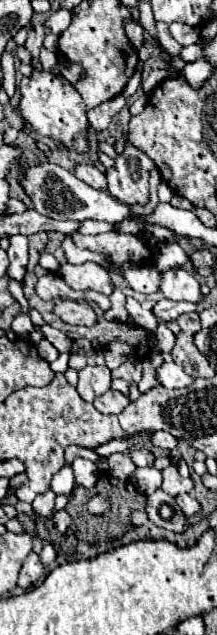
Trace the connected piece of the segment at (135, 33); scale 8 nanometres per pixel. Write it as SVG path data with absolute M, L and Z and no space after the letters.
M130 18L130 20L126 20L126 28L124 30L126 30L126 36L128 36L130 44L134 44L134 50L140 50L142 42L144 42L144 38L142 38L144 28L140 26L140 22L134 20L134 18Z

